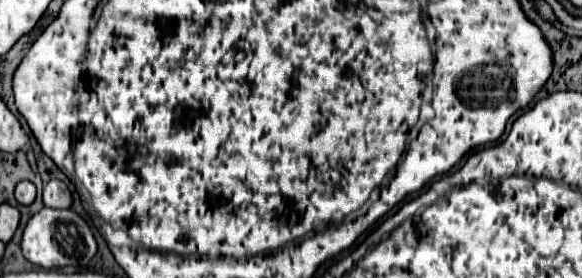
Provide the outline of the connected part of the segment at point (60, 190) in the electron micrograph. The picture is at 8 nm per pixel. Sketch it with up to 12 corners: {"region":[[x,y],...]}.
{"region":[[62,181],[46,183],[42,201],[52,209],[68,209],[72,195]]}

